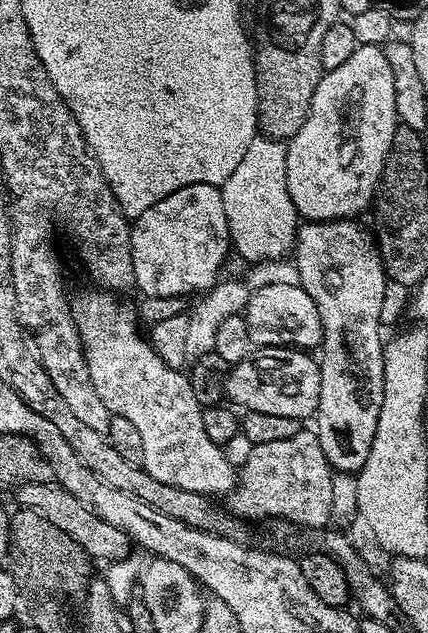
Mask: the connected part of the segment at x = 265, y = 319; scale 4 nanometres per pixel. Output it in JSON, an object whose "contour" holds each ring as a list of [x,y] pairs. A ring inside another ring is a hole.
{"contour":[[[263,281],[259,290],[250,290],[244,317],[251,343],[258,348],[288,346],[314,348],[322,345],[322,326],[317,306],[297,282]]]}

